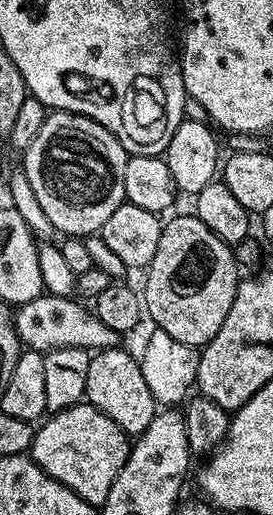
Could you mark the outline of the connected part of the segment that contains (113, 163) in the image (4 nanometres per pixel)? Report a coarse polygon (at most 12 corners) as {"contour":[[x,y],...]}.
{"contour":[[50,111],[23,169],[48,221],[100,233],[126,203],[123,145]]}

